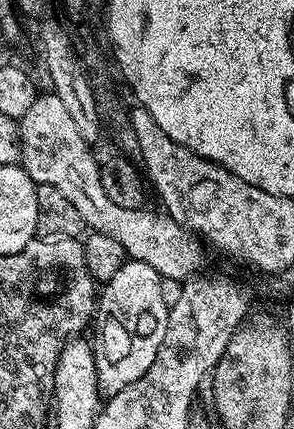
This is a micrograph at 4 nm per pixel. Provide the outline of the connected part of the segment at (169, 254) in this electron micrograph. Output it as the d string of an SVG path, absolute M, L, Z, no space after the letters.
M52 91L43 92L36 99L36 103L28 107L28 115L20 118L20 164L22 168L34 180L35 185L56 187L56 191L61 191L68 199L68 203L72 203L72 207L80 211L80 219L87 230L116 239L116 243L124 247L129 260L148 263L148 267L152 267L152 271L159 273L167 282L185 283L191 277L201 274L202 264L206 261L207 246L189 229L176 223L176 219L172 219L165 211L159 211L157 208L156 210L149 209L149 207L141 209L119 207L116 203L112 203L112 199L104 195L104 183L100 183L98 178L99 158L94 158L94 153L90 149L93 149L91 142L86 141L84 135L80 135L76 122L70 118L69 112L64 108L64 103L60 103L60 99Z

